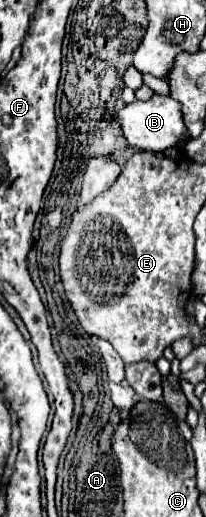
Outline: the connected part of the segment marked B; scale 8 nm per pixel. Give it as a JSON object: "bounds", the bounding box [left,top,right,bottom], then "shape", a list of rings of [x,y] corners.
{"bounds":[118,95,186,153],"shape":[[[152,95],[148,101],[134,101],[130,105],[124,105],[118,111],[118,121],[120,121],[120,129],[124,139],[140,149],[140,151],[148,151],[148,153],[158,153],[164,151],[168,147],[174,147],[178,143],[180,137],[186,137],[186,127],[182,123],[182,113],[180,113],[180,103],[164,97],[164,95]]]}

